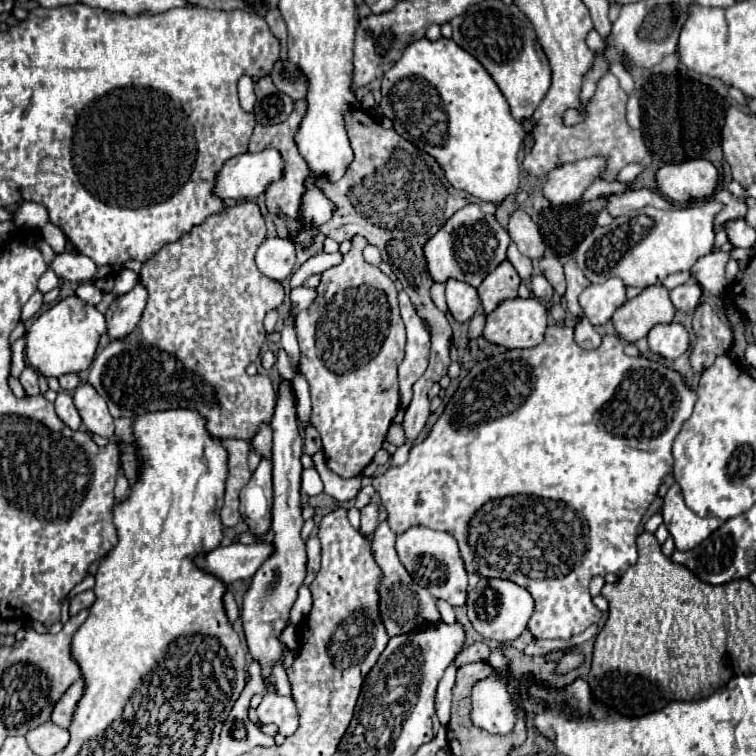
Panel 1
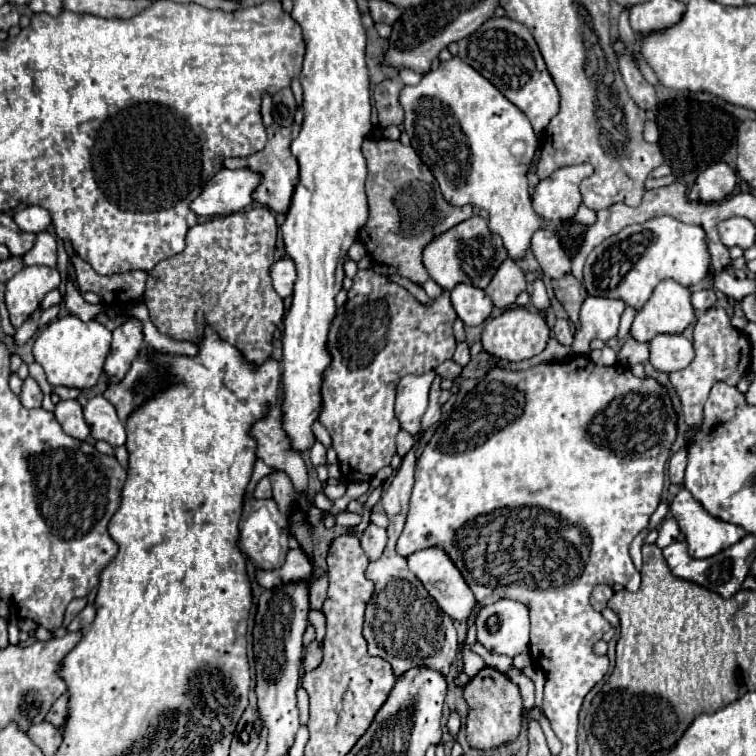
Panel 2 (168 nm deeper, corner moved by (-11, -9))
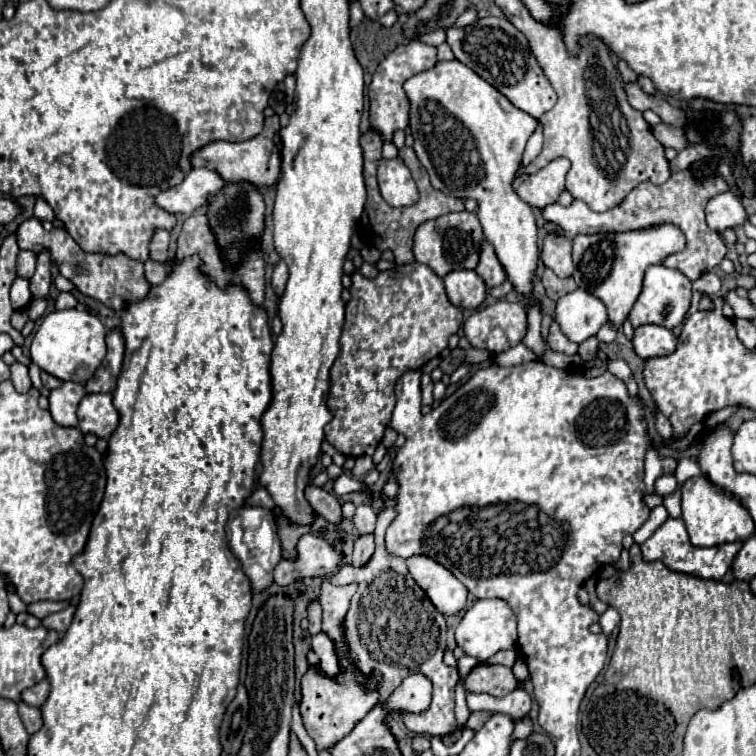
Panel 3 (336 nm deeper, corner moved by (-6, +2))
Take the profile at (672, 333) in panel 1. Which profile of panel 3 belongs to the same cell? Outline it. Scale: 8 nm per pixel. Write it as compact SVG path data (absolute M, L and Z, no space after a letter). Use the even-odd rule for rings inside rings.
M644 324L638 326L632 338L634 350L640 358L656 358L656 356L668 356L676 350L678 338L672 330L658 326L658 324Z

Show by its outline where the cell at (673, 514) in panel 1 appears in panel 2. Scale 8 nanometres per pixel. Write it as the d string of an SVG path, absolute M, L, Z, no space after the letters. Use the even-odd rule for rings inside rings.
M681 489L673 503L671 503L671 513L675 517L675 521L679 523L679 529L681 533L685 535L687 539L687 545L689 545L689 555L695 557L695 559L705 559L705 557L713 557L717 555L719 551L735 545L739 539L743 539L747 535L747 531L743 531L743 527L739 525L733 525L733 523L725 523L713 515L709 515L703 505L693 499L693 495L687 491L687 489Z

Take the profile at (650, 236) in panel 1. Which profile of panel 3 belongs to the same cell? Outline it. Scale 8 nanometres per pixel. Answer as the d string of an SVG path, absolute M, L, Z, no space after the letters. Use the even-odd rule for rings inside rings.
M654 224L648 228L628 232L604 232L592 236L574 238L574 280L578 288L598 296L608 308L608 320L618 328L632 310L636 298L642 292L642 282L648 266L664 264L670 254L686 248L686 236L676 224Z

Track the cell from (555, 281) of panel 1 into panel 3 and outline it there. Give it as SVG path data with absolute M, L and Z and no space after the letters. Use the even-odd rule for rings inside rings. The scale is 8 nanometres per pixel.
M548 268L544 270L542 282L544 282L544 288L546 288L548 298L552 298L552 300L558 300L558 298L562 298L564 294L576 290L576 282L574 282L572 276L570 276L570 278L558 278L558 276L556 276L552 270L548 270Z

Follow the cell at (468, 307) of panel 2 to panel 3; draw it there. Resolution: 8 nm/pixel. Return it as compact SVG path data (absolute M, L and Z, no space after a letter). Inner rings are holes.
M454 270L444 276L450 302L464 310L476 310L486 298L486 284L474 270Z

